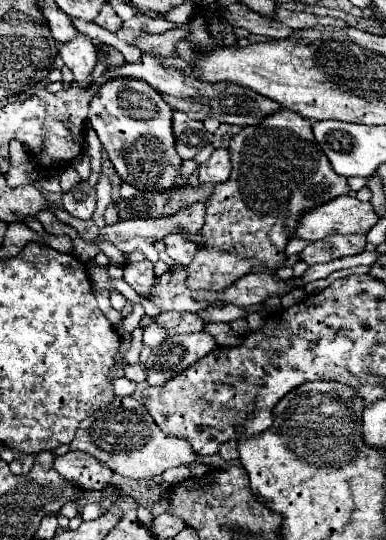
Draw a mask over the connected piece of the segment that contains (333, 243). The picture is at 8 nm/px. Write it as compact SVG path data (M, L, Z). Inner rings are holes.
M332 234L324 240L312 242L306 246L306 250L300 252L300 260L310 264L320 264L320 262L332 262L336 258L360 254L366 246L366 238L360 234L352 236L342 236L342 234Z

